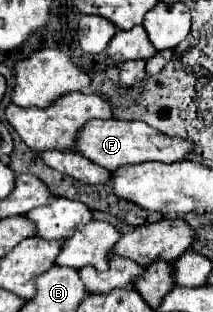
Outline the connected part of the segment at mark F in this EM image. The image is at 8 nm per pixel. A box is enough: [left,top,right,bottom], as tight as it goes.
[78,120,194,172]

